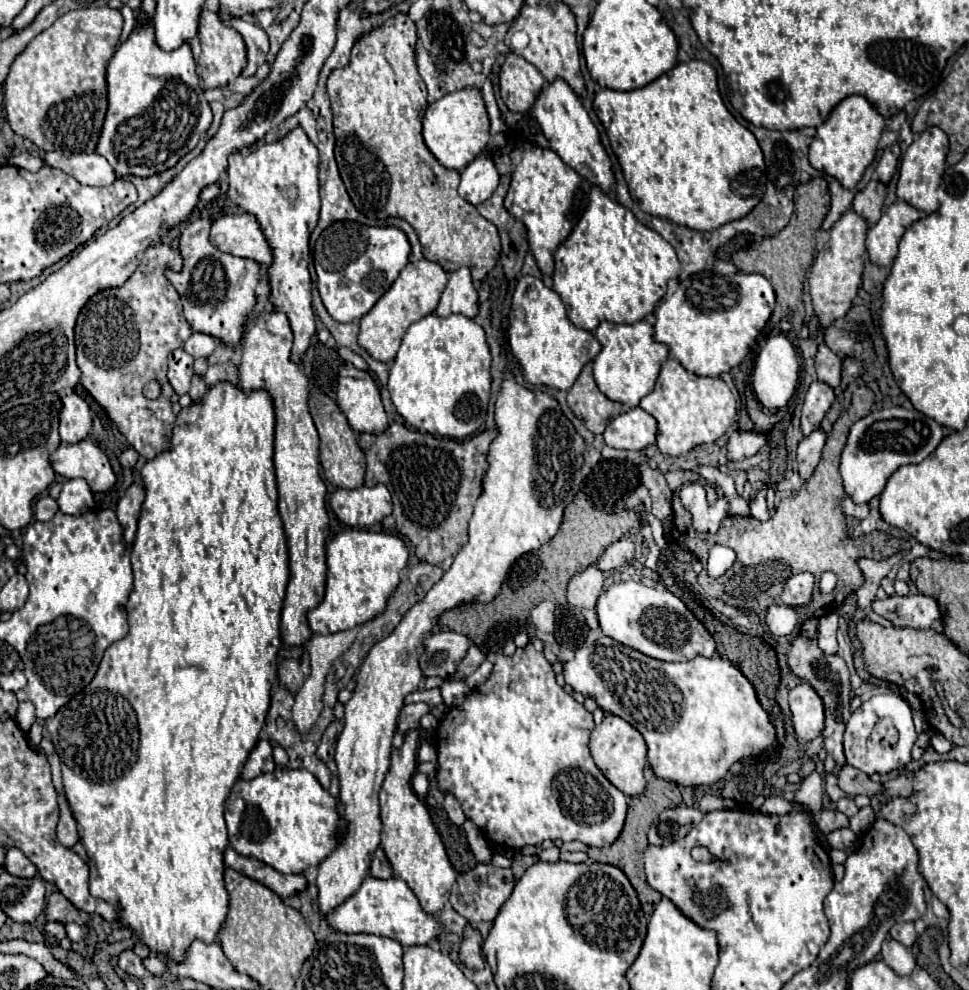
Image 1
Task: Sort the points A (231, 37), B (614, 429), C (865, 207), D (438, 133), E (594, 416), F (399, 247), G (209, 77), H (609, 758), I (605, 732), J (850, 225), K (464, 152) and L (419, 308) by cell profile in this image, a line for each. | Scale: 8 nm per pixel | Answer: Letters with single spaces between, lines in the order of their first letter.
A G
B
C
D K
E
F
H I
J
L

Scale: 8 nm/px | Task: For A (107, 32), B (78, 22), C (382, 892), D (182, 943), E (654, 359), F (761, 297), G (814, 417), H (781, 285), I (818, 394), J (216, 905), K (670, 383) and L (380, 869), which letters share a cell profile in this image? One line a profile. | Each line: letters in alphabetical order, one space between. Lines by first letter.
A B
C
D J
E
F
G I
H
K
L

